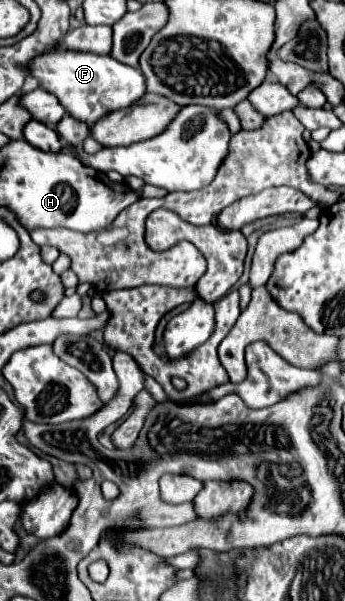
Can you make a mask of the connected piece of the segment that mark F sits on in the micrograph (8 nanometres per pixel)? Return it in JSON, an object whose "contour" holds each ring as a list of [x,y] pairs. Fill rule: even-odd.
{"contour":[[[57,44],[53,50],[47,50],[29,62],[29,76],[39,82],[39,88],[57,96],[69,116],[85,124],[95,124],[107,112],[125,108],[145,94],[145,78],[139,70],[125,66],[111,56],[75,52]]]}

